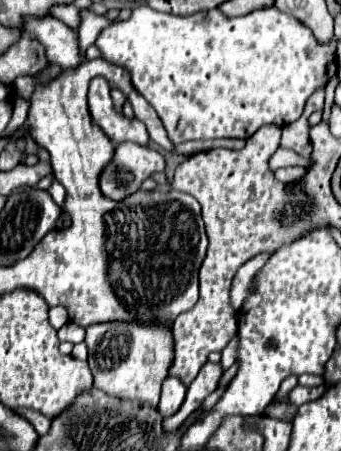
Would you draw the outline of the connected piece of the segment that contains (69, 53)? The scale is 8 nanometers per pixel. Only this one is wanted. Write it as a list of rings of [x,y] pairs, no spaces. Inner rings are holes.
[[[27,18],[25,28],[35,34],[35,38],[45,46],[49,62],[61,66],[61,68],[75,68],[83,64],[83,56],[79,50],[77,32],[67,28],[57,18]]]

